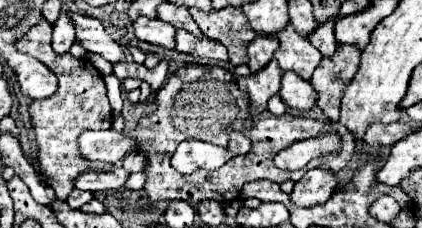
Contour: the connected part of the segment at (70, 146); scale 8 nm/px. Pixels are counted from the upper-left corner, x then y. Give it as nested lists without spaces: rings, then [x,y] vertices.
[[[42,18],[24,38],[16,40],[16,50],[22,54],[34,56],[42,64],[46,64],[58,78],[58,90],[52,98],[48,100],[34,100],[30,106],[30,116],[32,116],[32,126],[36,132],[36,142],[40,148],[38,162],[40,170],[50,178],[52,188],[58,198],[68,198],[68,194],[74,190],[72,182],[86,170],[100,170],[100,172],[110,172],[114,166],[108,162],[90,162],[82,158],[78,150],[78,136],[84,130],[108,130],[112,126],[112,114],[110,114],[110,104],[106,98],[106,86],[102,80],[102,74],[88,62],[74,58],[72,54],[58,56],[52,46],[50,46],[50,36],[52,36],[52,26],[46,18]]]

